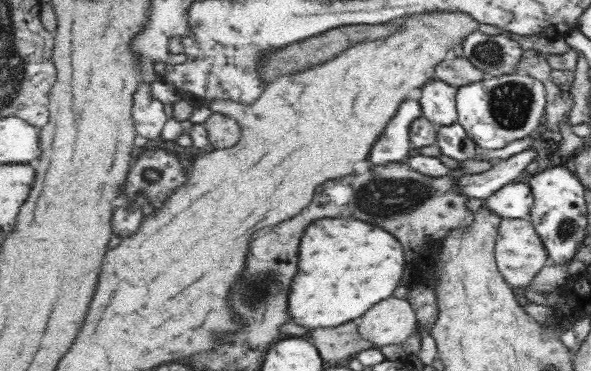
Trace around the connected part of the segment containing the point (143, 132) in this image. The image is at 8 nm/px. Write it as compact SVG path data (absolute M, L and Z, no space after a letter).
M150 83L140 85L133 94L131 108L135 131L144 138L160 138L169 118L164 113L164 103L152 97Z

